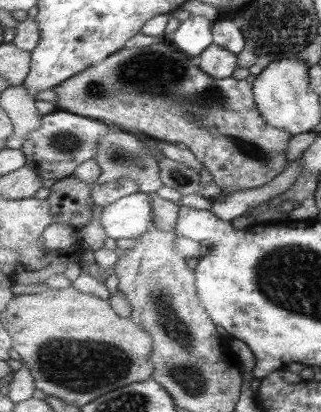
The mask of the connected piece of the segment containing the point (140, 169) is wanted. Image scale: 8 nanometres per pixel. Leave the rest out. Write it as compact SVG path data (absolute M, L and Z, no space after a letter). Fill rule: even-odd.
M117 128L110 129L102 136L97 154L94 159L102 166L102 175L96 183L110 183L116 181L122 176L136 180L141 186L140 192L152 193L157 192L162 186L163 181L160 179L159 159L156 159L152 152L145 147L144 142L138 140L130 131Z

